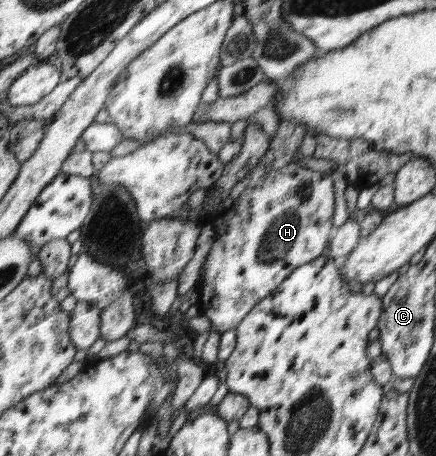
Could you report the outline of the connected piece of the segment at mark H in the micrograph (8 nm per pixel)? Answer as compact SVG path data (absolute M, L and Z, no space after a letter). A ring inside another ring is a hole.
M279 120L279 130L275 138L271 139L267 155L247 174L247 177L234 185L228 194L224 194L224 198L210 215L201 217L200 213L202 207L214 196L216 192L214 187L208 187L205 201L201 206L187 212L187 202L183 202L177 215L177 218L185 221L195 220L201 225L211 224L214 231L214 242L201 267L204 271L203 276L195 287L195 291L200 294L193 308L193 312L207 317L212 326L212 332L203 347L201 364L205 367L217 362L220 333L236 329L258 301L277 289L294 269L318 258L329 241L335 207L332 176L326 172L319 172L319 169L306 168L303 163L293 158L307 134L306 127L305 124Z

